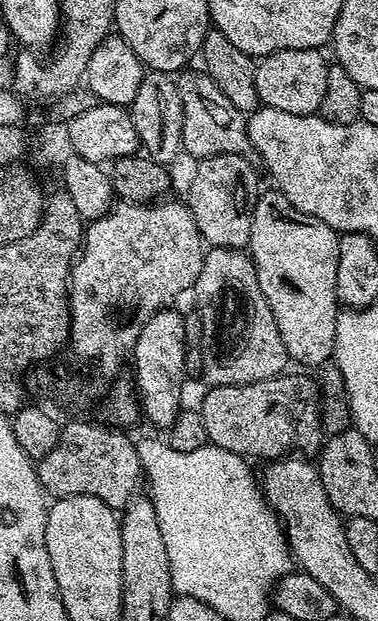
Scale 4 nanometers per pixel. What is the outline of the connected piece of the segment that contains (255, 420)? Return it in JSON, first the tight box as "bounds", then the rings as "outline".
{"bounds":[200,374,324,458],"outline":[[[283,374],[270,380],[205,390],[200,411],[209,443],[232,450],[237,456],[285,458],[291,454],[317,453],[324,443],[318,386],[306,376]]]}

